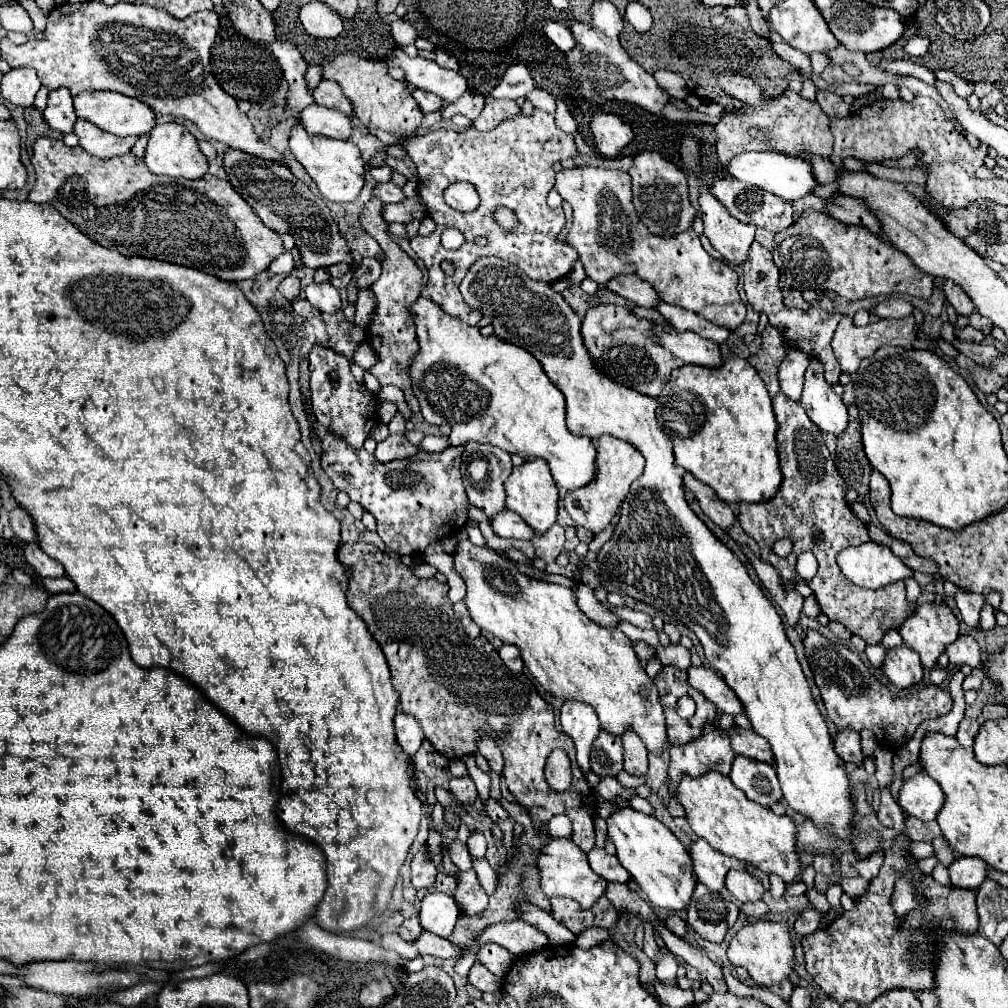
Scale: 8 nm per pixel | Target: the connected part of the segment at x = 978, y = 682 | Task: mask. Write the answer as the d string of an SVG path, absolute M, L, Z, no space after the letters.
M974 668L969 676L962 682L962 690L979 690L982 686L983 673L979 668Z

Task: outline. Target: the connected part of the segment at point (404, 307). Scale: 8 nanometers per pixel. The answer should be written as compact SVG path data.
M370 198L368 204L364 206L362 214L360 214L360 224L362 228L376 238L376 242L380 244L380 248L384 250L384 260L382 260L382 274L380 278L370 286L378 298L378 306L374 312L374 322L368 326L366 330L366 338L368 344L376 350L378 354L378 364L370 368L370 372L380 380L382 386L392 384L398 386L404 392L406 404L410 406L412 412L418 410L418 400L412 392L412 382L410 382L410 364L412 358L418 354L418 340L416 340L416 328L410 316L410 304L420 296L420 286L422 286L422 270L416 266L416 262L390 238L388 232L388 222L382 220L382 200L378 198Z

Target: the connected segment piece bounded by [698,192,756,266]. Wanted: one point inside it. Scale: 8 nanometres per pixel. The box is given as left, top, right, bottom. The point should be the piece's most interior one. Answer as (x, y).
(731, 238)

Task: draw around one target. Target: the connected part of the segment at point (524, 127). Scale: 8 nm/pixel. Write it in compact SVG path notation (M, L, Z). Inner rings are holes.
M534 110L532 116L518 114L516 118L506 120L498 128L488 130L488 132L480 132L474 126L466 128L464 132L436 130L436 132L428 132L424 136L414 136L414 138L406 140L404 148L406 148L408 156L414 160L416 168L418 168L418 180L420 180L420 184L418 184L418 196L426 204L428 216L434 218L434 222L438 224L438 230L432 232L430 236L423 237L417 235L413 237L410 240L410 246L418 254L418 258L424 262L424 266L428 270L428 286L426 288L430 292L430 298L446 314L450 314L450 316L454 316L458 320L464 320L470 326L476 326L482 320L482 314L478 310L472 310L472 308L468 308L464 304L464 300L460 296L460 290L458 290L458 286L460 286L462 278L466 276L468 268L472 266L472 262L476 262L482 256L498 256L502 260L508 260L510 264L520 266L532 280L540 280L540 282L546 282L546 284L552 284L554 280L566 276L572 270L572 266L578 260L578 254L566 242L558 240L558 234L560 234L560 230L564 228L564 222L566 222L564 210L562 208L550 208L546 204L546 196L554 188L554 170L552 170L552 164L560 162L562 158L574 158L578 150L576 150L576 144L574 144L572 136L556 128L552 114L546 114L542 110ZM458 180L466 180L466 182L470 182L470 184L476 186L476 190L480 194L480 204L478 204L476 210L472 210L472 212L458 212L458 210L452 210L448 204L444 204L442 192L448 188L448 184L458 182ZM500 206L504 206L504 208L508 208L508 210L514 212L516 226L512 230L506 230L498 222L492 222L492 212L496 208L500 208ZM446 228L458 228L466 236L466 244L462 244L458 250L446 250L440 244L440 234ZM478 236L484 236L488 240L488 244L480 248L476 244ZM442 260L448 260L448 262L454 264L454 274L452 276L446 276L442 272L442 268L440 268Z

